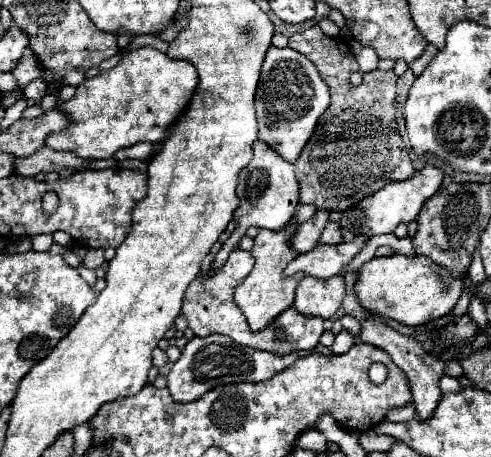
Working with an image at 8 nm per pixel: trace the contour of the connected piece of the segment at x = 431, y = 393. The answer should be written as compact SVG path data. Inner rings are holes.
M369 316L369 320L365 320L361 324L361 336L359 336L361 342L365 344L371 344L371 346L377 346L381 350L385 350L391 360L403 370L403 374L407 376L407 382L409 382L409 388L411 388L411 394L413 394L413 402L415 402L415 414L419 420L429 420L429 416L433 416L433 410L441 398L441 392L439 392L439 379L445 374L444 369L447 366L445 360L439 360L431 354L427 354L423 350L423 346L411 338L411 336L403 336L399 334L397 330L381 324L379 320L375 320L373 316ZM419 406L421 406L421 414L419 414Z

